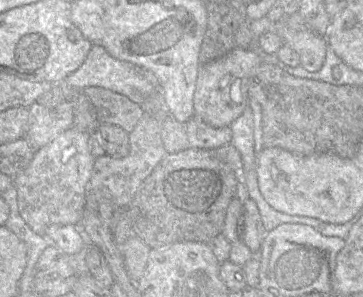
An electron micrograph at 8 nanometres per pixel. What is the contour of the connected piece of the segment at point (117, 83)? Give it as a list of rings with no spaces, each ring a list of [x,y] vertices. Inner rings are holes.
[[[93,45],[83,64],[61,83],[77,90],[87,87],[102,87],[125,95],[161,122],[169,116],[162,91],[144,77],[142,69],[131,62],[114,58],[100,45]]]

